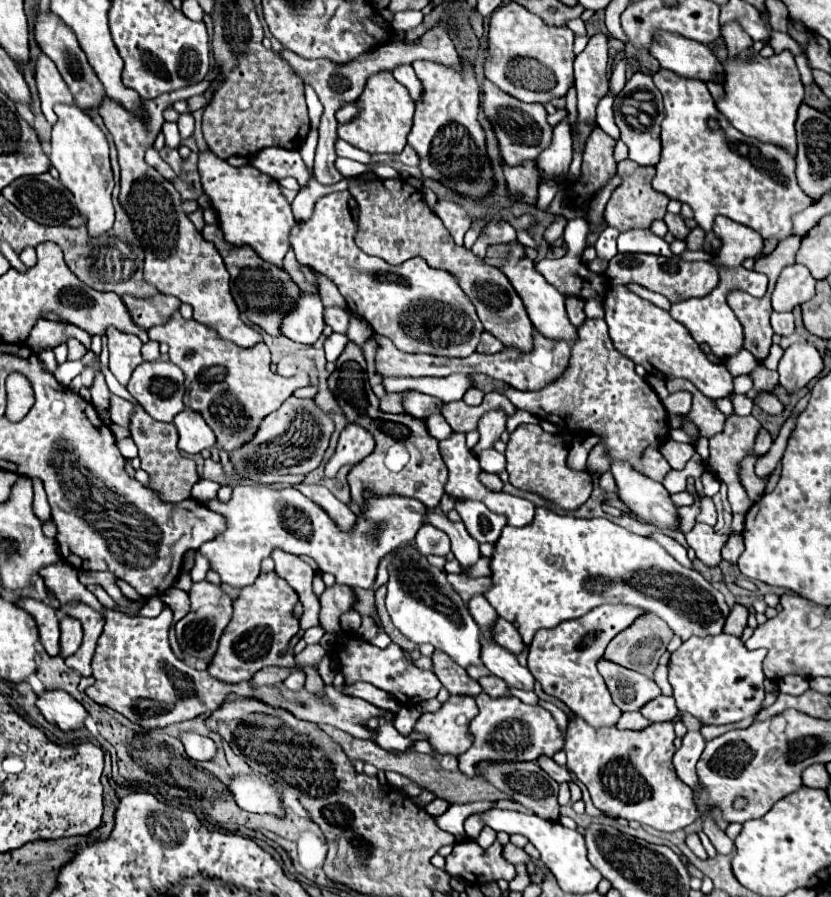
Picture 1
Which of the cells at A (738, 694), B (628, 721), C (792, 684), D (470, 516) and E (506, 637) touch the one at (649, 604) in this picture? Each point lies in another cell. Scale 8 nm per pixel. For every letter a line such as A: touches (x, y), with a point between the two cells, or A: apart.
A: touches (703, 636)
B: apart
C: apart
D: touches (500, 534)
E: touches (521, 637)

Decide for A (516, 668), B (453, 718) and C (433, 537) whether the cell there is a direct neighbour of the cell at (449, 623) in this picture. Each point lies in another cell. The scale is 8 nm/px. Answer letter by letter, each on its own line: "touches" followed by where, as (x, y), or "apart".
A: touches (480, 651)
B: apart
C: touches (419, 551)

